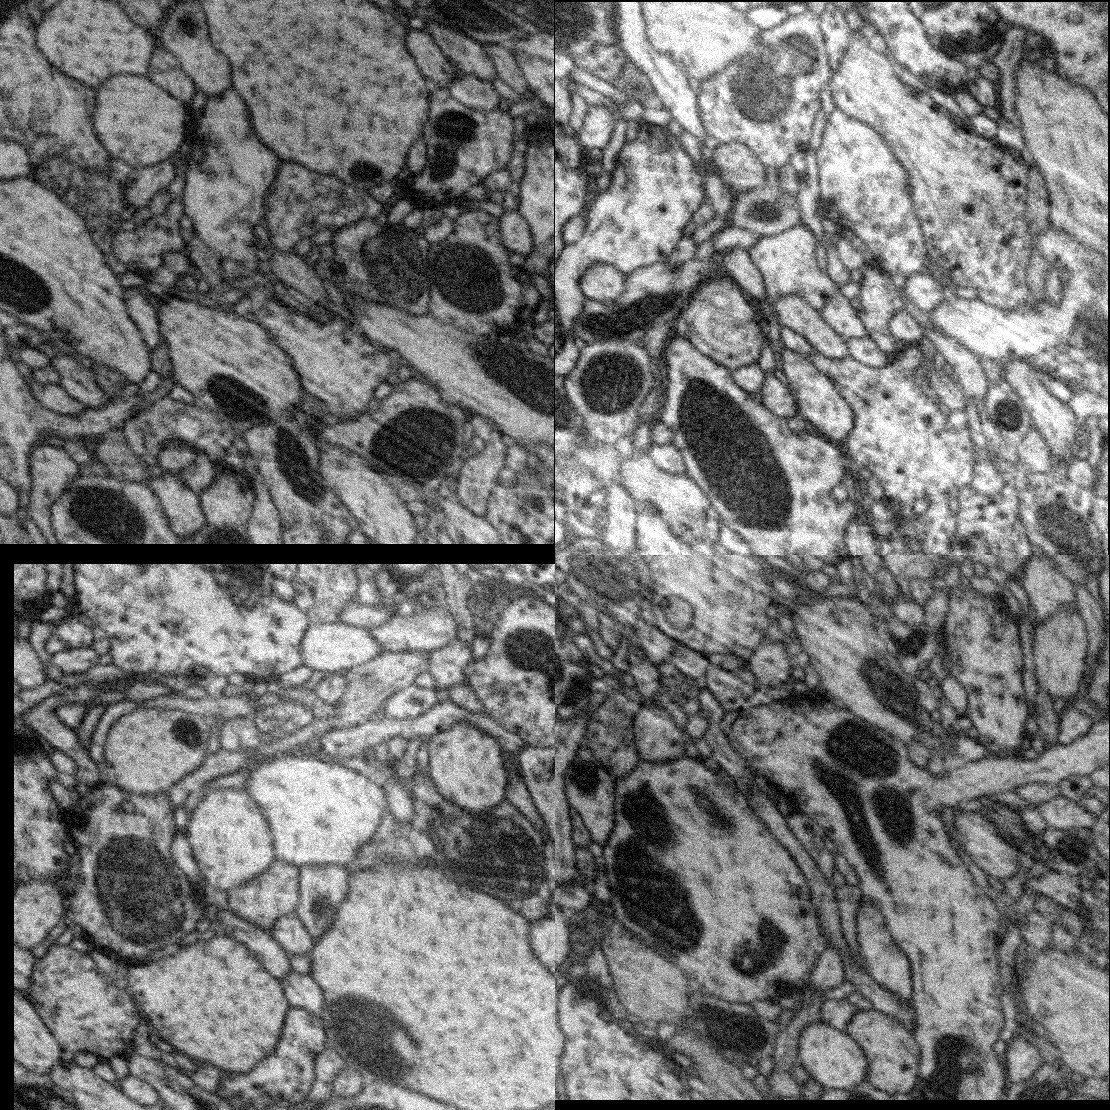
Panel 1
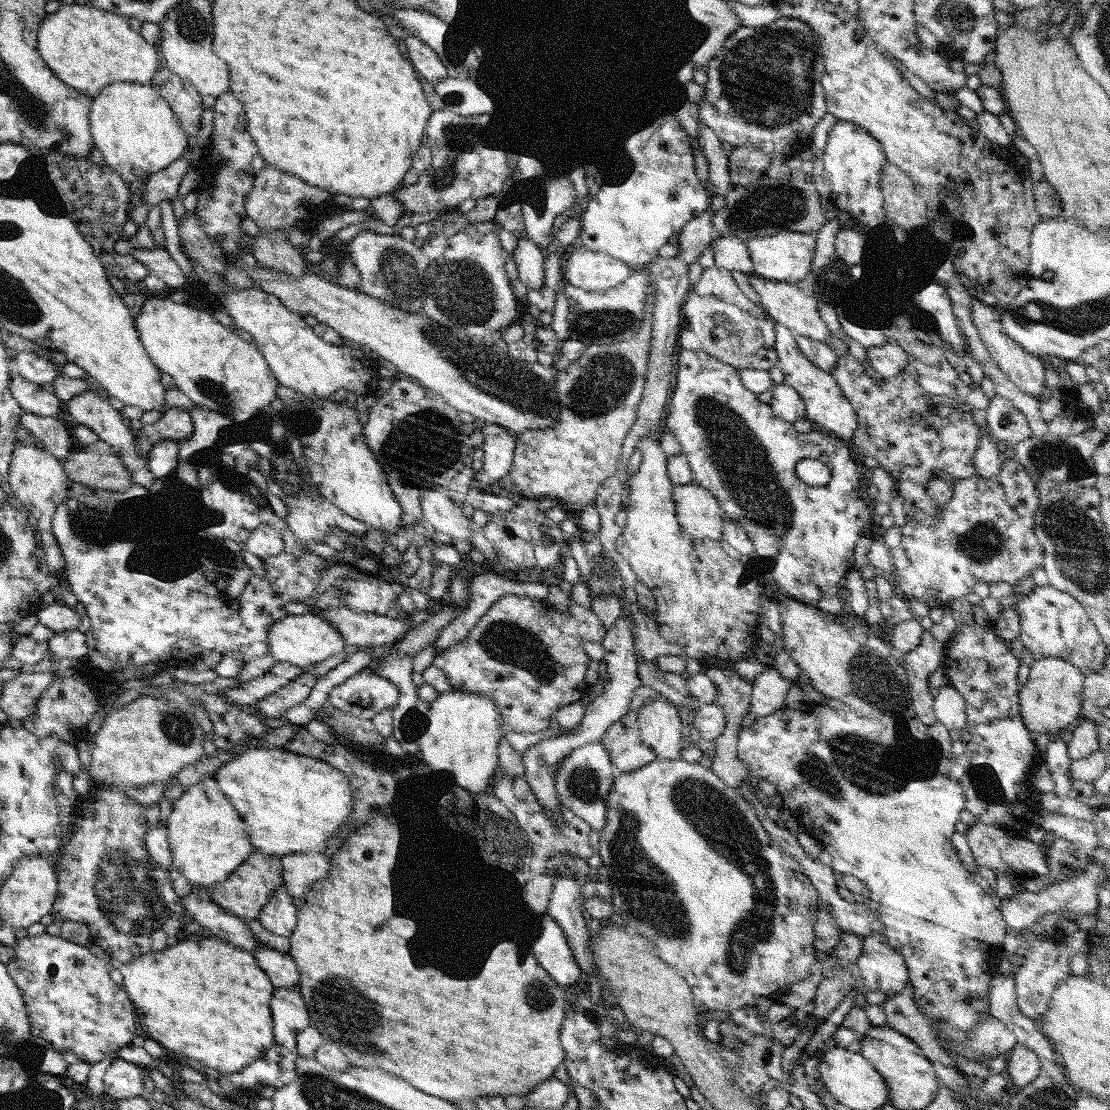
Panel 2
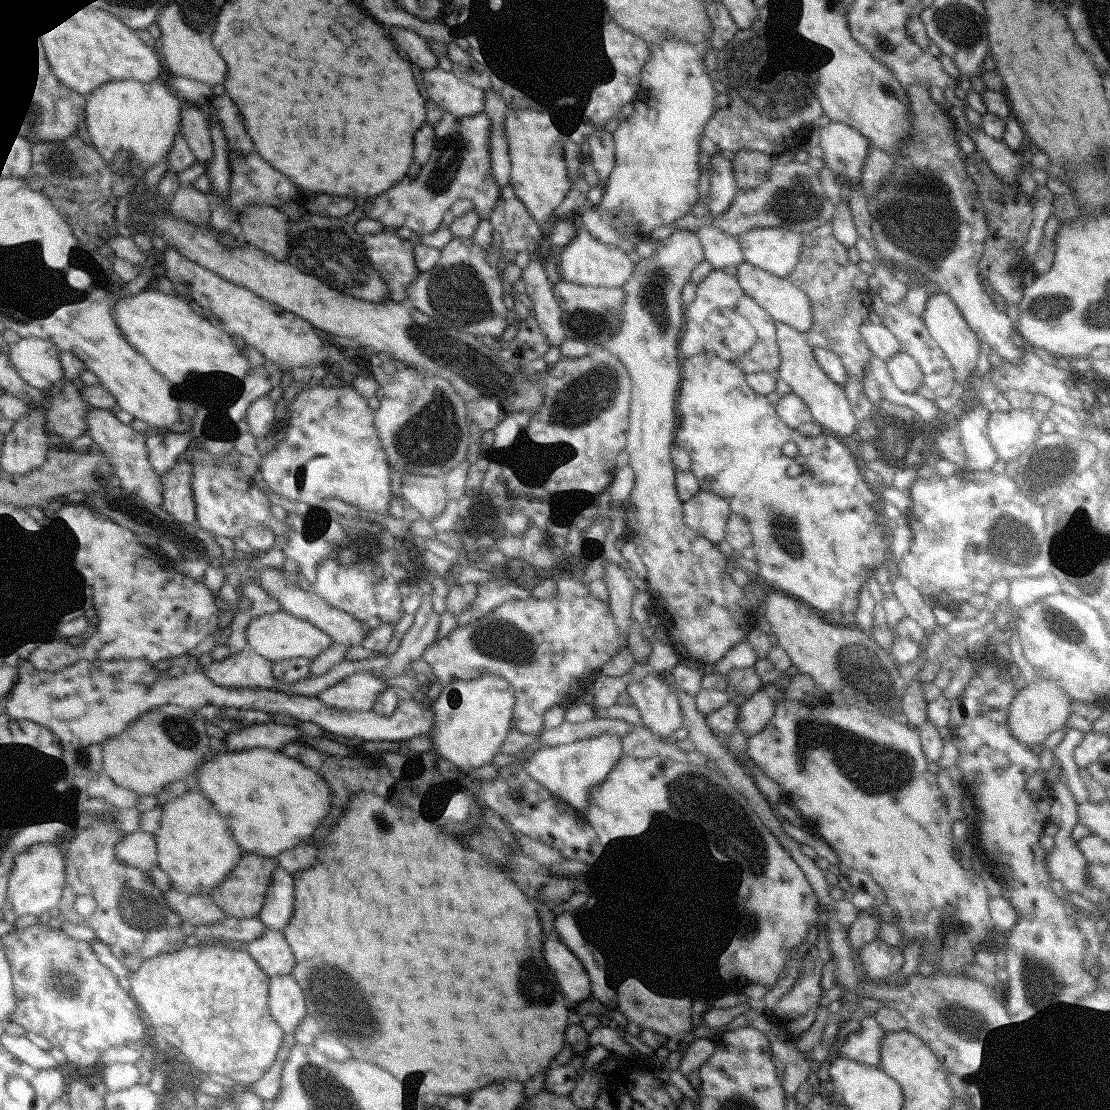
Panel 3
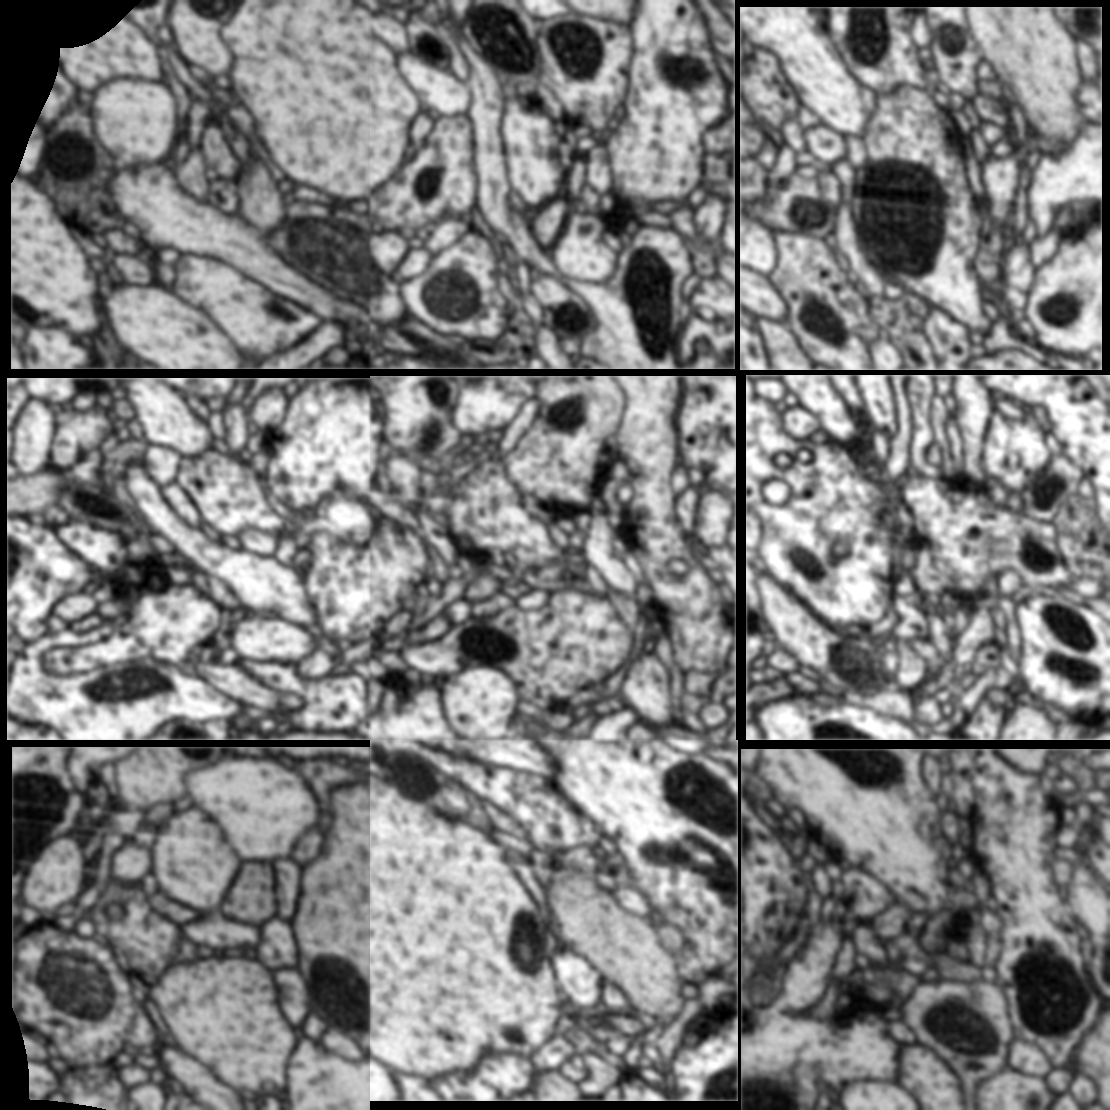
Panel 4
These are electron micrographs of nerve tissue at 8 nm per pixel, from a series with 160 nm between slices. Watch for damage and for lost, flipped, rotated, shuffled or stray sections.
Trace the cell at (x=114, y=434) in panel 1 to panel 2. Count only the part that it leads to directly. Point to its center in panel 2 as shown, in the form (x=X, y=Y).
(x=100, y=467)

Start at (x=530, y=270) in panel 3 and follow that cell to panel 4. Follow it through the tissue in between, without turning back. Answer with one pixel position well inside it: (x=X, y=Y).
(x=547, y=346)

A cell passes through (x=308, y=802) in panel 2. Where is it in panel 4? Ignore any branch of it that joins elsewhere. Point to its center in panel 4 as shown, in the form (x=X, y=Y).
(x=264, y=807)

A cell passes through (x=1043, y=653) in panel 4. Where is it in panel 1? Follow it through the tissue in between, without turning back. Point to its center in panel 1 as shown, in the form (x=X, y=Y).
(x=1049, y=591)

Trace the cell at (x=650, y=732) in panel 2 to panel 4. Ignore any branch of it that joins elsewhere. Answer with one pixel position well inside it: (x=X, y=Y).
(x=648, y=687)

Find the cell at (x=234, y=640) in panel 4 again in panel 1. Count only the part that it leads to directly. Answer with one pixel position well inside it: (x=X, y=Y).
(x=330, y=647)

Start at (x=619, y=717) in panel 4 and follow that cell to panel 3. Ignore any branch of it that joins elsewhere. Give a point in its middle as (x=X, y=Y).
(x=571, y=771)

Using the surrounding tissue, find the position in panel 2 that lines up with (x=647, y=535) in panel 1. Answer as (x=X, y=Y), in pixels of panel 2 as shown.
(x=649, y=533)

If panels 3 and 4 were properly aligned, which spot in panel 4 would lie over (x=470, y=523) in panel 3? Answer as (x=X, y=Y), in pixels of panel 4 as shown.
(x=466, y=528)

